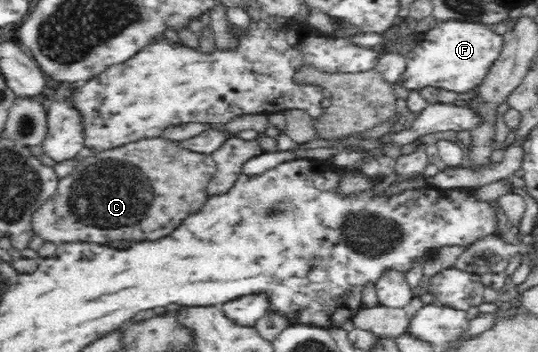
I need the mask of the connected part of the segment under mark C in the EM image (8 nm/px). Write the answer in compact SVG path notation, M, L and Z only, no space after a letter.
M161 136L145 138L117 148L101 150L84 158L71 174L62 178L56 194L33 216L33 231L45 241L59 244L109 244L111 240L136 243L154 241L169 235L190 215L203 208L209 198L207 186L217 172L212 154L181 150L177 143Z

